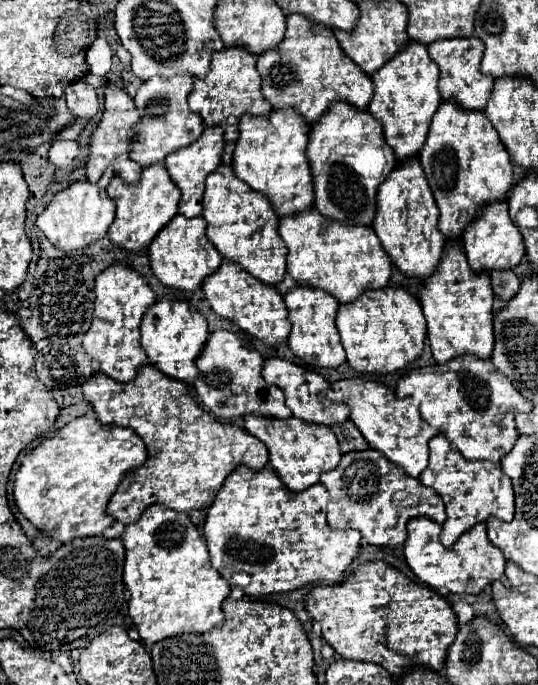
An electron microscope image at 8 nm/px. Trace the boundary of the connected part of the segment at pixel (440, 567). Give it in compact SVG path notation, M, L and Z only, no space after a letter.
M415 518L407 524L409 536L405 542L405 558L413 574L433 590L449 590L451 594L479 594L485 586L495 580L509 584L503 570L505 558L499 548L495 548L487 540L485 524L475 524L475 528L467 530L463 538L457 540L451 548L445 548L439 542L439 524L433 524L429 518Z

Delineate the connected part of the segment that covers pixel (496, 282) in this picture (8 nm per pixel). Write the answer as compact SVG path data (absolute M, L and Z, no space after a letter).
M491 272L491 284L493 292L501 302L509 302L521 286L521 280L515 276L515 272Z

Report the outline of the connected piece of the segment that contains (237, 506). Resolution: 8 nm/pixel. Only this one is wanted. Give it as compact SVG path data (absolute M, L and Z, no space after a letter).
M239 466L231 476L225 478L205 518L203 536L209 546L211 566L215 566L215 570L223 578L229 578L235 572L247 572L251 576L251 584L245 586L243 592L251 598L291 592L307 584L337 584L343 572L357 558L361 536L353 528L347 530L329 528L325 520L327 502L329 494L319 482L303 492L289 492L281 484L279 476L275 476L275 472L269 470L269 466L259 472Z

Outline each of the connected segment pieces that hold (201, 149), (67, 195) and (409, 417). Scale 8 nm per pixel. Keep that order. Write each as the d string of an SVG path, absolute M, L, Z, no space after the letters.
M205 128L203 134L187 148L179 148L165 160L165 168L175 182L175 186L181 190L179 200L179 214L195 218L201 216L201 200L205 190L205 178L217 170L221 164L221 152L223 152L223 128Z
M107 168L105 174L101 176L99 184L89 184L87 180L73 182L67 190L59 192L51 200L51 204L45 208L43 214L39 214L35 224L55 248L59 248L63 252L87 248L89 244L93 244L95 240L101 240L109 232L109 226L115 218L115 204L107 196L107 186L113 176L115 176L113 170Z
M411 370L402 375L393 391L387 390L383 384L373 382L373 380L363 380L363 378L351 378L351 380L341 380L337 384L332 384L322 395L328 400L341 400L351 408L351 420L367 440L367 444L381 452L391 464L401 466L407 476L417 478L425 466L427 466L427 442L439 434L437 428L429 426L421 416L419 410L411 406L401 406L405 398L413 398L415 404L419 406L421 400L425 398L427 392L427 382L431 388L431 378L427 376L437 376L427 372L417 372Z

